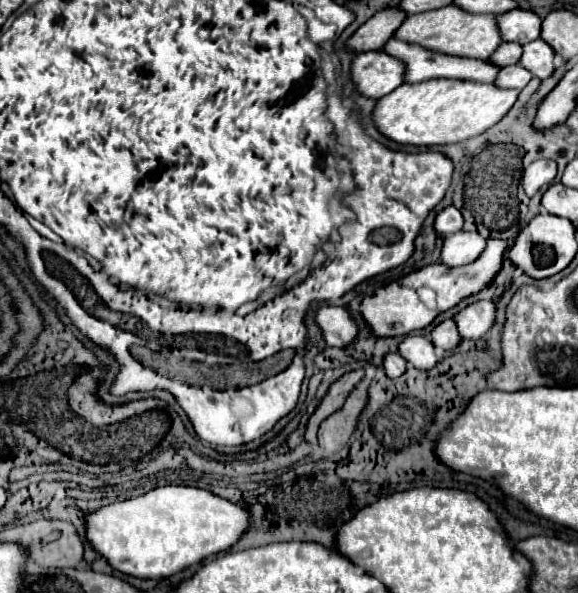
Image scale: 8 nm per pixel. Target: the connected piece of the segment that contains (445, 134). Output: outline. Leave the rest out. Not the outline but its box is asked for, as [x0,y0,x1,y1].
[373,78,519,146]

